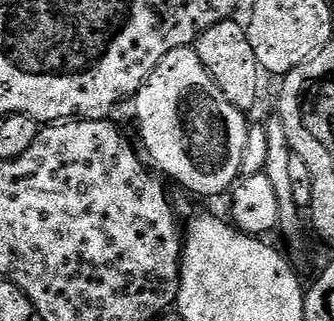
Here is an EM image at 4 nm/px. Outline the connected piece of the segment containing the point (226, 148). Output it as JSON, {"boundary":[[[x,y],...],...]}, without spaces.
{"boundary":[[[194,47],[178,48],[165,54],[157,70],[149,74],[139,93],[133,97],[134,104],[135,116],[139,119],[139,136],[147,147],[146,155],[149,160],[151,155],[150,163],[164,177],[172,176],[181,187],[188,188],[199,196],[219,196],[223,191],[224,195],[240,179],[241,158],[245,158],[248,117],[237,110],[237,106],[233,106],[233,102],[229,102],[225,94],[221,94],[217,82],[211,77],[209,70],[205,70]]]}

